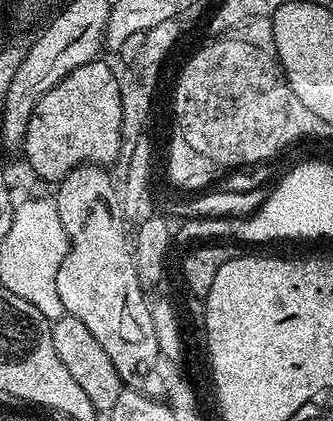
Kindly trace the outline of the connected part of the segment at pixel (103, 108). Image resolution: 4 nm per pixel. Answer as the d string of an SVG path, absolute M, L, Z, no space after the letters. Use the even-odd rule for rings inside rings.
M96 60L89 64L81 64L69 76L65 76L33 108L31 119L25 132L25 140L21 151L22 157L27 157L27 166L39 178L58 184L73 168L84 164L108 164L119 154L119 149L125 146L121 136L121 92L116 71L111 71L103 63Z

